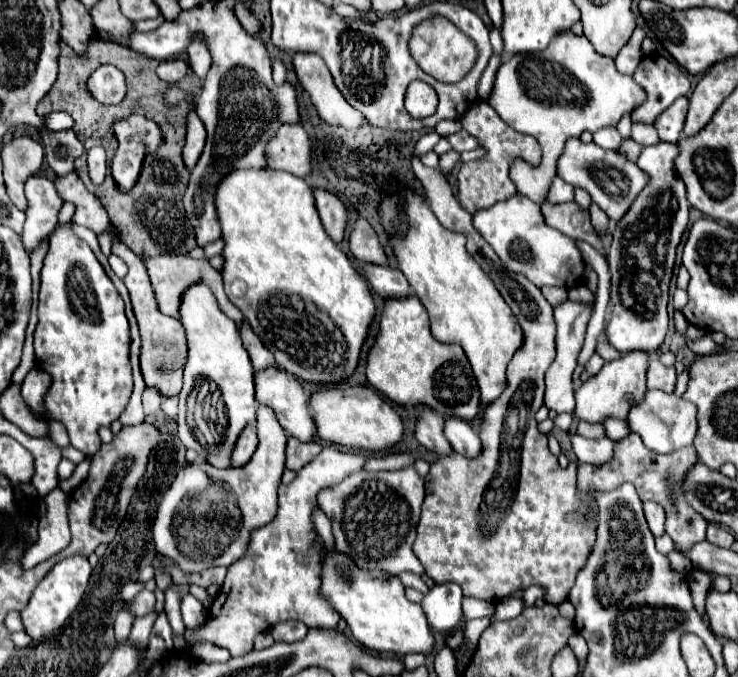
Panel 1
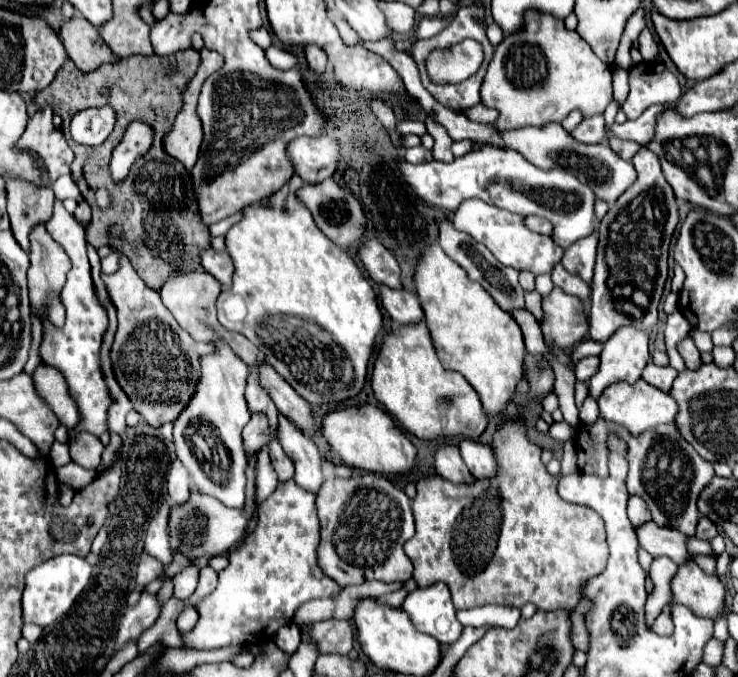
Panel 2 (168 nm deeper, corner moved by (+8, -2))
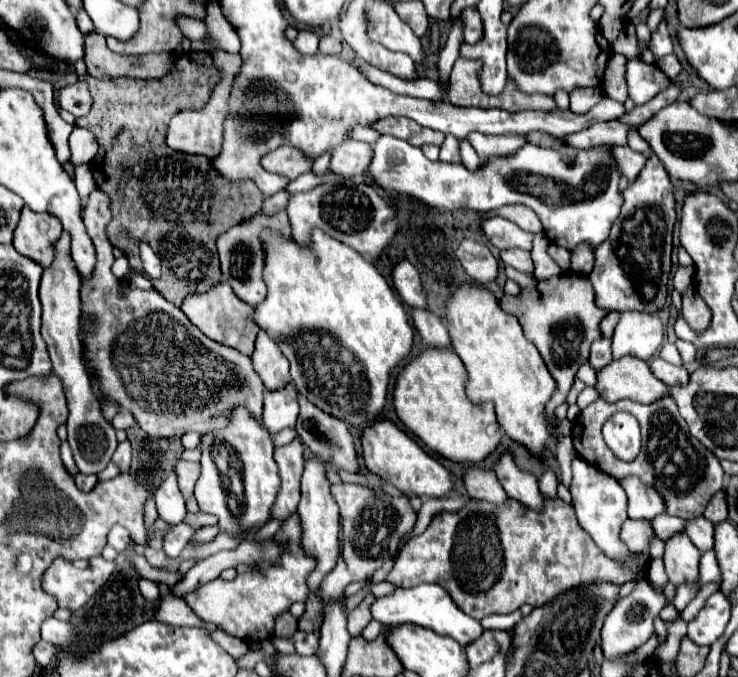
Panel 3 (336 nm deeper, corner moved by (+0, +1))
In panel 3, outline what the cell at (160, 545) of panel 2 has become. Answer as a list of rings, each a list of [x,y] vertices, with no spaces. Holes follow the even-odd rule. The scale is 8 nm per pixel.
[[[171,470],[171,474],[161,482],[161,486],[155,492],[155,500],[157,500],[157,512],[159,512],[161,520],[165,520],[169,524],[177,524],[185,518],[185,514],[187,514],[185,500],[179,490],[179,484],[177,484],[175,470]]]

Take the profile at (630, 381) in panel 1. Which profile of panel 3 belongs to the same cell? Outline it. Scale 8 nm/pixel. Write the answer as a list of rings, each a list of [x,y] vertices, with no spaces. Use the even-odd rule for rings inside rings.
[[[623,312],[613,334],[613,358],[639,356],[649,360],[655,356],[663,340],[663,326],[659,316],[641,312]]]

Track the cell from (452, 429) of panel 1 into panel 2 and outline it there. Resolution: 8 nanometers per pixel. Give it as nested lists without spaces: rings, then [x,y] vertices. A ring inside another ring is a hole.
[[[461,439],[457,443],[457,447],[459,447],[459,453],[461,453],[465,465],[473,473],[473,477],[491,477],[495,473],[497,465],[495,465],[495,457],[493,457],[489,445],[483,445],[481,441]]]

